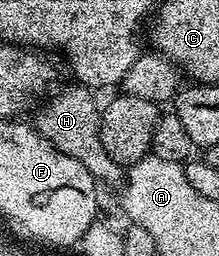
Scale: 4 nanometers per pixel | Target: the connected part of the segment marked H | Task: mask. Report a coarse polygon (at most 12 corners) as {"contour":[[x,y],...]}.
{"contour":[[72,83],[37,108],[34,128],[97,182],[125,166],[102,147],[101,102]]}

